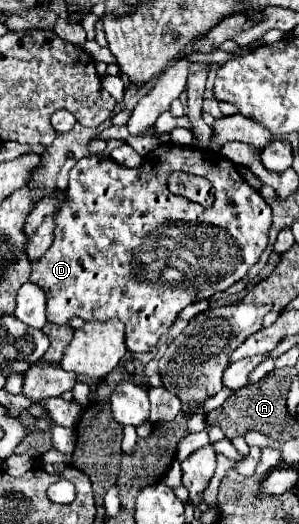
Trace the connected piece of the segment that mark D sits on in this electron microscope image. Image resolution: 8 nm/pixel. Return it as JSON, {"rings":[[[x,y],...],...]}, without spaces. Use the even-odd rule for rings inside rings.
{"rings":[[[160,144],[158,148],[154,148],[150,154],[146,154],[144,164],[138,168],[126,168],[116,164],[110,156],[104,154],[92,154],[86,156],[82,160],[76,162],[76,166],[70,170],[70,184],[66,188],[66,200],[62,202],[62,206],[56,210],[54,214],[54,242],[52,246],[46,250],[46,254],[32,264],[32,274],[30,274],[30,282],[40,286],[46,294],[46,318],[52,324],[66,324],[70,318],[80,316],[82,320],[110,320],[110,318],[118,318],[124,322],[126,326],[126,348],[130,352],[150,352],[160,336],[176,322],[178,314],[188,306],[194,304],[198,300],[206,300],[210,296],[214,296],[216,292],[224,292],[226,288],[230,288],[234,282],[242,280],[248,270],[260,260],[260,254],[264,252],[266,244],[268,244],[268,230],[270,230],[270,206],[264,202],[264,198],[246,184],[246,180],[240,176],[238,168],[234,162],[230,162],[228,158],[224,158],[218,152],[206,150],[206,148],[196,148],[196,146],[178,146],[178,144]],[[172,172],[186,172],[186,174],[196,174],[202,176],[206,180],[212,182],[214,190],[216,190],[216,200],[212,204],[212,208],[202,208],[200,204],[194,204],[186,198],[178,198],[168,190],[168,176]]]}

